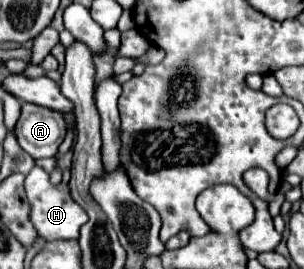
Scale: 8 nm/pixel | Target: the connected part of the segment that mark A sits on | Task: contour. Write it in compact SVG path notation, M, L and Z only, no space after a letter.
M22 103L22 115L16 123L16 139L26 153L34 159L54 157L64 135L66 125L61 112Z

